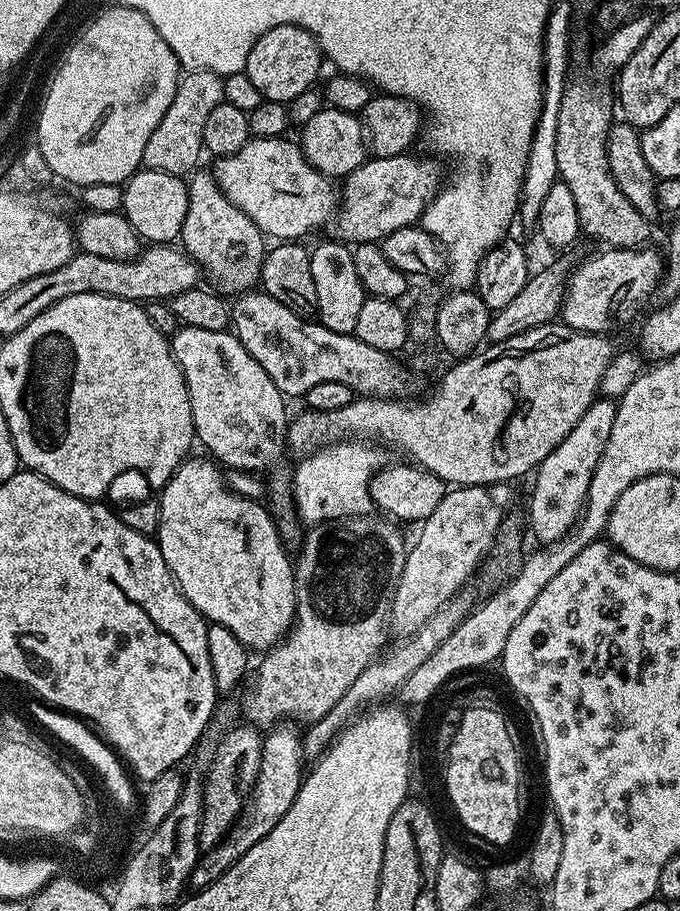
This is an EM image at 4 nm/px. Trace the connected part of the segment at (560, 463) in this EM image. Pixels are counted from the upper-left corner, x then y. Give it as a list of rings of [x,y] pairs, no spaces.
[[[597,398],[592,405],[578,418],[578,426],[546,454],[539,468],[535,469],[536,481],[532,484],[532,501],[528,504],[528,520],[532,523],[532,532],[540,539],[541,545],[560,540],[576,524],[576,519],[584,510],[586,490],[590,488],[590,478],[594,478],[594,470],[598,466],[598,458],[602,458],[602,450],[606,446],[606,438],[610,438],[610,430],[614,427],[614,414],[617,401]]]

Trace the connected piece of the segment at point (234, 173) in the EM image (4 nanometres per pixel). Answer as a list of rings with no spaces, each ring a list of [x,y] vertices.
[[[250,138],[238,154],[221,156],[215,161],[214,175],[220,192],[258,226],[265,237],[276,242],[300,242],[307,232],[333,219],[338,208],[338,188],[310,162],[295,139]]]

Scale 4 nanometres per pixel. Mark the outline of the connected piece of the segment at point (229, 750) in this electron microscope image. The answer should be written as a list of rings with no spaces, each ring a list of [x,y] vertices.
[[[252,726],[233,727],[231,730],[223,733],[218,750],[214,754],[214,762],[208,767],[208,774],[204,777],[204,825],[200,828],[200,847],[207,850],[215,848],[228,831],[236,824],[236,819],[240,817],[242,807],[242,796],[240,800],[240,784],[248,784],[247,786],[255,785],[256,775],[258,774],[258,766],[260,765],[260,746],[262,736],[255,727]]]

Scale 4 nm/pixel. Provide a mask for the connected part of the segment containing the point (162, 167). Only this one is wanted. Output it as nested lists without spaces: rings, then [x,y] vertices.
[[[189,71],[181,75],[180,85],[170,102],[170,110],[162,114],[162,122],[158,122],[154,134],[150,134],[150,142],[146,142],[143,167],[178,177],[191,173],[199,165],[196,163],[204,152],[202,130],[206,127],[206,118],[223,99],[224,81],[218,74]]]

